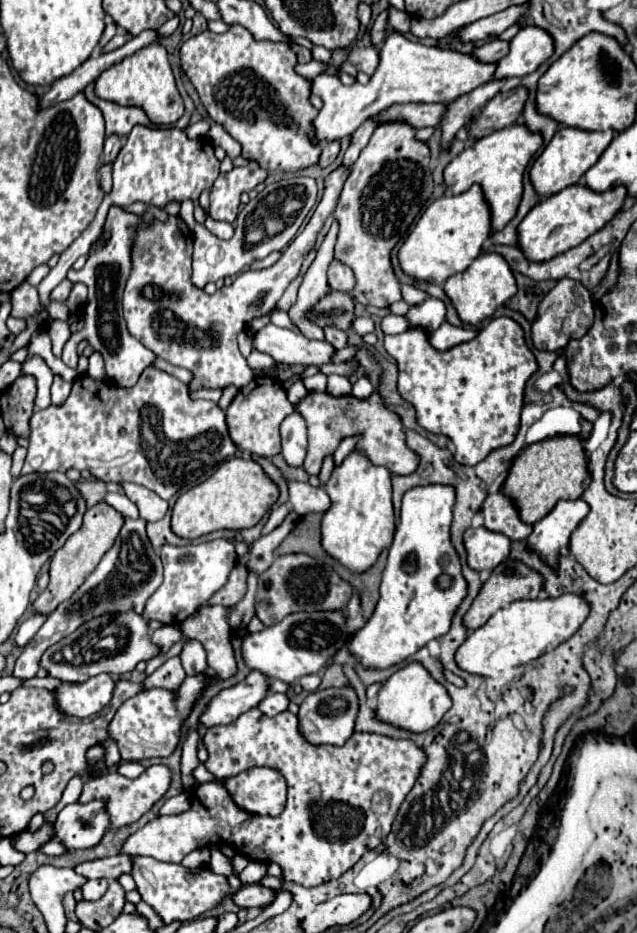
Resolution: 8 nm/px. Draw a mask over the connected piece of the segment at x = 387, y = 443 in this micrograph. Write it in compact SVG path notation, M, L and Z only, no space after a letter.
M310 391L296 405L296 411L304 417L308 427L308 453L304 459L304 469L308 475L318 475L324 457L332 455L344 437L354 437L354 435L360 437L354 451L368 457L374 465L386 467L392 475L410 475L416 471L420 463L420 457L406 445L406 437L404 437L406 431L400 415L396 415L384 405L380 393L372 393L366 399L356 399L354 395L334 397L326 391L324 393Z

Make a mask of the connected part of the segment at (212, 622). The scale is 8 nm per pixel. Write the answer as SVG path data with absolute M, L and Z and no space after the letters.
M202 605L194 615L182 621L182 633L204 645L208 653L208 665L214 669L218 679L228 679L236 673L236 659L230 643L228 607Z

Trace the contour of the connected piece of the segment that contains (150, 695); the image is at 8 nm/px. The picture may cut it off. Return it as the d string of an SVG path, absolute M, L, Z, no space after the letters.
M204 675L186 677L182 687L178 689L178 695L166 691L166 689L148 689L144 693L138 693L136 697L128 699L116 713L116 717L110 723L110 735L116 739L122 761L142 761L152 757L168 757L178 741L180 741L180 727L184 719L188 717L194 701L198 699L200 691L206 685Z

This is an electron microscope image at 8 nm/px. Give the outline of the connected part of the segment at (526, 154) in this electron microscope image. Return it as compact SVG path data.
M518 123L512 127L504 127L494 131L488 137L478 139L474 145L468 145L458 157L454 157L444 169L444 185L448 195L460 195L468 191L474 183L482 187L484 199L490 207L490 231L496 233L504 229L504 225L516 215L520 197L522 197L522 175L532 159L532 155L540 149L542 137L532 133L526 125Z

